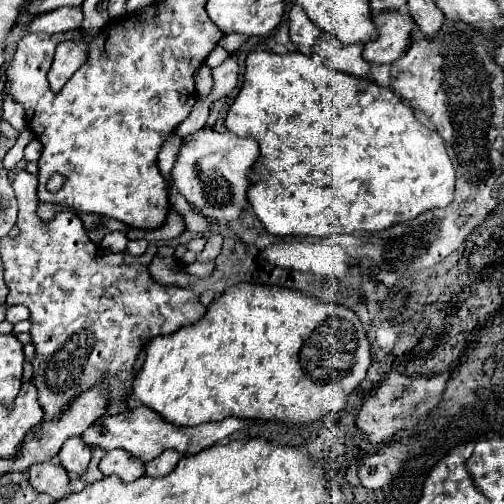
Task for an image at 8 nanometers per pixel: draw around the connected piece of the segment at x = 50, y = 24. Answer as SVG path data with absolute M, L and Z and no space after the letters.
M64 7L54 9L42 15L36 15L24 25L26 33L62 33L80 29L82 25L82 11L80 7Z

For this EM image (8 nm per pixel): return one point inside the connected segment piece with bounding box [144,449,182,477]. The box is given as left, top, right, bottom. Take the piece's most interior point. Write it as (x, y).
(162, 464)

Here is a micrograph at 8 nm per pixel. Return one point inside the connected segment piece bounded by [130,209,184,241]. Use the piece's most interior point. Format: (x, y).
(172, 227)

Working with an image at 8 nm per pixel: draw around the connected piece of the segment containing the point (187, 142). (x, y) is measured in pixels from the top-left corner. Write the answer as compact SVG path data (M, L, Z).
M200 129L198 133L184 139L176 163L172 167L172 179L184 199L204 217L214 221L232 223L236 221L246 203L250 189L250 169L258 159L258 145L250 137L240 139L228 131L216 133L212 129Z

